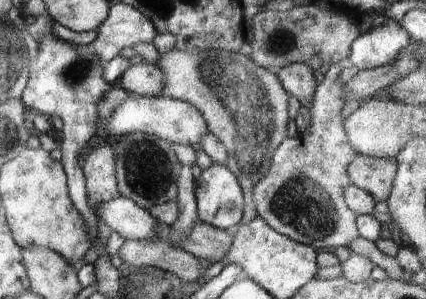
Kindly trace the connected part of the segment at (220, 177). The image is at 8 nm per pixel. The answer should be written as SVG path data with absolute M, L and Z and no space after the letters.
M213 163L203 171L194 193L199 222L223 230L240 224L243 193L235 175L225 165Z

